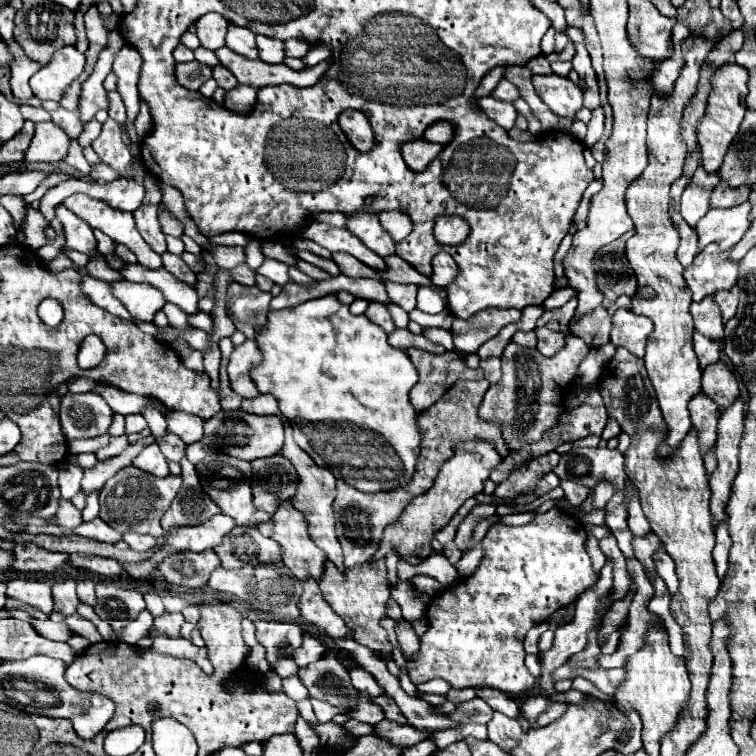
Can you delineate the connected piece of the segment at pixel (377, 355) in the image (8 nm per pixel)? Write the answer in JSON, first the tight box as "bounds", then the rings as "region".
{"bounds":[251,294,421,494],"region":[[[329,294],[329,296],[323,296],[323,298],[315,298],[315,300],[309,300],[309,302],[303,302],[303,304],[293,306],[293,308],[271,310],[267,326],[257,334],[255,340],[257,340],[257,344],[259,344],[261,352],[263,352],[263,362],[251,372],[253,374],[253,382],[257,384],[257,390],[265,392],[265,394],[273,394],[277,398],[281,414],[289,420],[289,424],[293,428],[295,442],[319,466],[327,468],[333,476],[345,480],[349,486],[353,486],[355,490],[361,490],[365,494],[387,492],[387,490],[393,490],[393,488],[407,486],[411,482],[411,476],[413,476],[413,470],[415,470],[415,462],[417,462],[417,456],[419,456],[419,444],[421,444],[421,432],[417,428],[417,412],[415,412],[415,408],[409,402],[409,390],[417,384],[417,368],[409,360],[407,352],[401,352],[401,350],[397,350],[397,348],[393,348],[393,346],[387,344],[387,334],[379,326],[371,324],[363,316],[353,316],[349,312],[349,306],[341,304],[333,294]]]}

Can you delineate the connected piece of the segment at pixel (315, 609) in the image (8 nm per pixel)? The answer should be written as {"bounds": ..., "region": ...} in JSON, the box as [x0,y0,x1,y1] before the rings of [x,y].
{"bounds":[299,578,349,638],"region":[[[309,578],[303,584],[303,594],[299,598],[299,612],[305,622],[325,630],[327,636],[331,638],[345,638],[349,634],[341,616],[337,616],[331,610],[331,606],[321,598],[321,592],[313,578]]]}

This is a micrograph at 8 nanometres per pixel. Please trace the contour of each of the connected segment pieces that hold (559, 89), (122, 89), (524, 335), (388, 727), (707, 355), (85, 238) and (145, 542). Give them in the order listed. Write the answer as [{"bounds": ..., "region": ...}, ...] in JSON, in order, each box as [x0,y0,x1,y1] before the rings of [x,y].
[{"bounds":[533,74,583,120],"region":[[[557,74],[533,76],[533,86],[541,100],[561,118],[575,120],[575,114],[583,108],[583,90],[569,78]]]},{"bounds":[113,44,141,120],"region":[[[126,44],[115,56],[113,72],[117,76],[117,92],[121,94],[129,120],[135,120],[139,112],[139,94],[137,94],[137,80],[141,72],[141,54]]]},{"bounds":[513,331,537,348],"region":[[[535,331],[515,332],[515,336],[513,336],[513,342],[515,342],[515,344],[521,344],[521,346],[529,346],[529,348],[535,348],[537,344]]]},{"bounds":[373,720,429,746],"region":[[[381,720],[379,724],[373,726],[377,734],[377,738],[387,738],[387,742],[393,742],[395,746],[413,746],[425,738],[429,738],[429,730],[417,730],[409,724],[397,724],[397,722],[389,722],[389,720]]]},{"bounds":[693,330,719,368],"region":[[[693,330],[693,350],[695,350],[697,358],[699,358],[701,368],[705,368],[711,362],[719,360],[719,344],[713,342],[711,338],[701,336],[701,332],[697,332],[697,330]]]},{"bounds":[55,204,95,254],"region":[[[63,204],[57,206],[55,214],[61,220],[63,232],[65,232],[65,246],[63,246],[61,254],[65,254],[67,250],[93,254],[95,252],[95,236],[93,236],[91,226],[85,226],[85,222],[81,222],[81,218],[77,218],[73,212],[69,212]]]},{"bounds":[123,532,159,552],"region":[[[133,532],[123,534],[123,540],[125,540],[133,550],[137,550],[137,552],[145,552],[145,550],[157,546],[157,542],[159,542],[159,540],[153,538],[153,536],[147,536],[147,534],[133,534]]]}]

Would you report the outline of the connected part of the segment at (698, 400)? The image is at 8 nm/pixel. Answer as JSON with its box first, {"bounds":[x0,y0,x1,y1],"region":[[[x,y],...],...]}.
{"bounds":[689,392,719,452],"region":[[[701,392],[701,394],[695,394],[693,400],[689,402],[689,412],[691,412],[693,428],[699,434],[701,452],[705,452],[715,444],[715,438],[717,438],[719,406],[707,394]]]}

